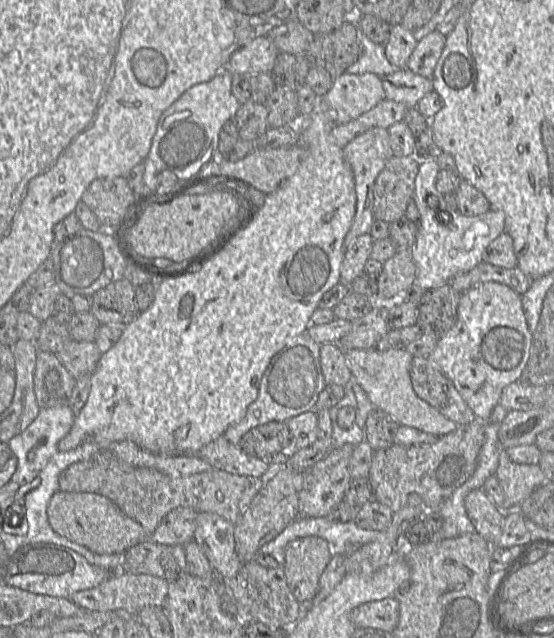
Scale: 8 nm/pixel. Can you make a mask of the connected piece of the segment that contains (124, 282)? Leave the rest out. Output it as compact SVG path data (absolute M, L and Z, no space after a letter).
M126 278L108 284L92 295L90 312L101 324L128 325L140 313L135 287Z

